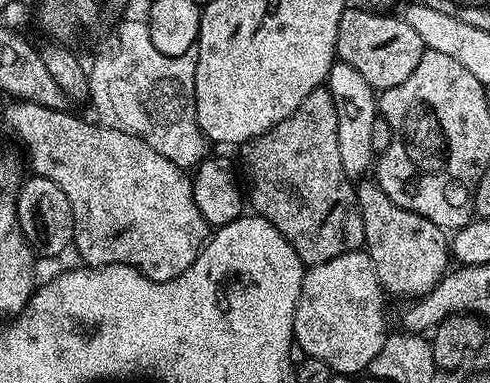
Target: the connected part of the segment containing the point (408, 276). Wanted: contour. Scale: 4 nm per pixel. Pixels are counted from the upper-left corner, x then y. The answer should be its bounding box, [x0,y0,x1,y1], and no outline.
[356,180,452,299]

